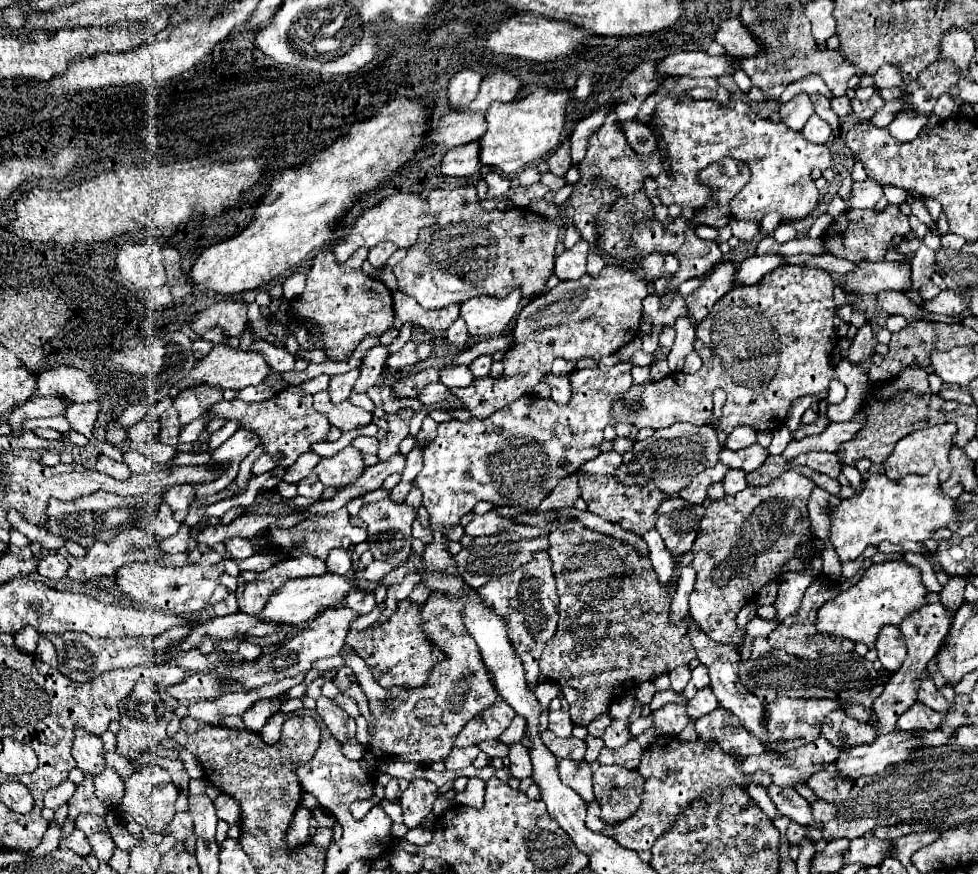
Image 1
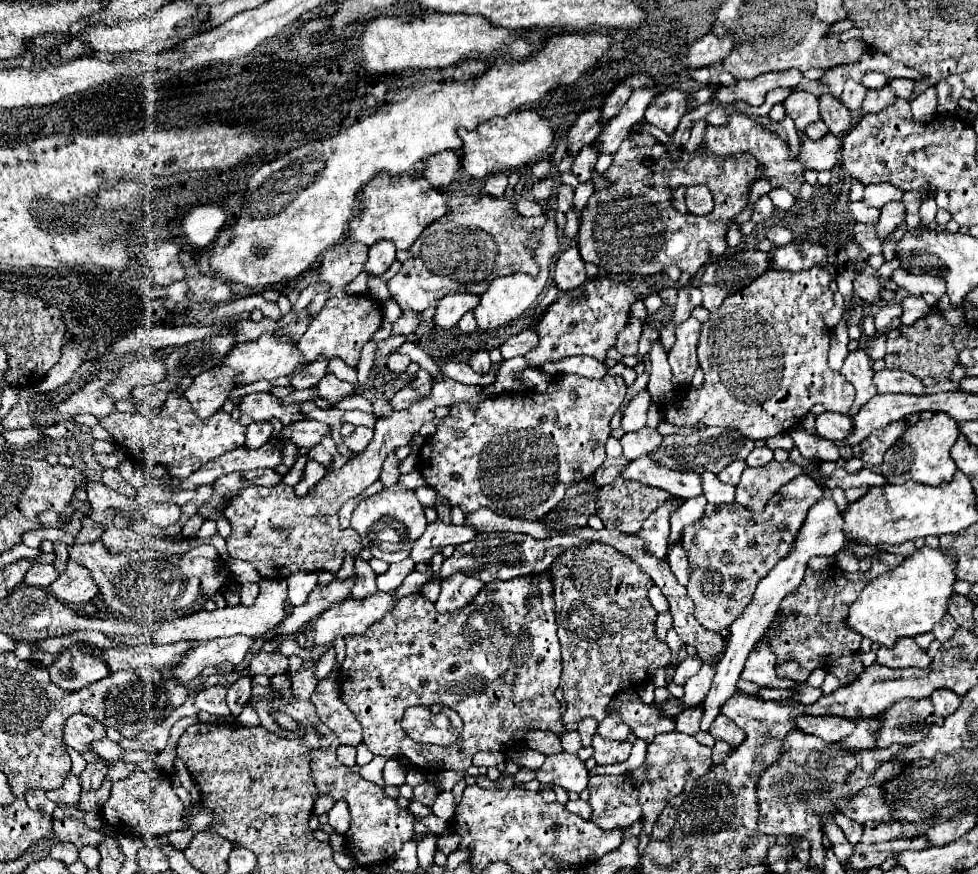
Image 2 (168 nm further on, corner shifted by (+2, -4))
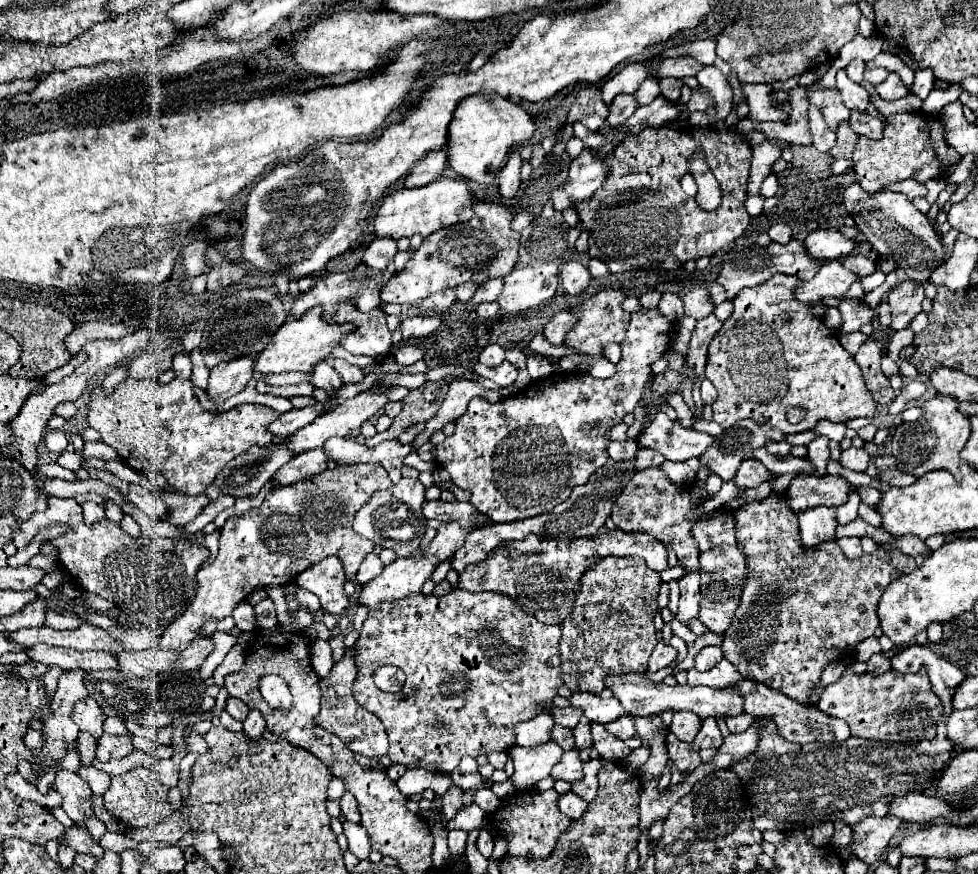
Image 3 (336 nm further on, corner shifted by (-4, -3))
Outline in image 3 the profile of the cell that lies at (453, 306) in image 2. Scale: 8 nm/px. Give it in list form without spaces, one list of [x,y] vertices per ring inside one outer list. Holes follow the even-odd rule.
[[[490,280],[490,282],[482,284],[482,286],[474,292],[470,304],[472,304],[472,306],[478,306],[478,304],[482,304],[482,302],[494,302],[500,290],[502,290],[502,280]]]

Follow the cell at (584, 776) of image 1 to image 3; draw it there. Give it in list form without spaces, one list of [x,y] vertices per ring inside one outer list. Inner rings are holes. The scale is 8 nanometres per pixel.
[[[570,750],[570,752],[564,752],[562,760],[552,768],[552,774],[550,774],[554,780],[564,780],[564,782],[580,782],[584,778],[584,772],[582,772],[582,760],[578,756],[578,750]]]

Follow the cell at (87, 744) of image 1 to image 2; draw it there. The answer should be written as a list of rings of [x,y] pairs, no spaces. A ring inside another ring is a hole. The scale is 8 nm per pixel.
[[[76,713],[66,719],[64,743],[74,747],[78,753],[88,751],[88,745],[96,739],[102,739],[104,735],[106,735],[104,725],[94,717],[88,717],[86,713]]]

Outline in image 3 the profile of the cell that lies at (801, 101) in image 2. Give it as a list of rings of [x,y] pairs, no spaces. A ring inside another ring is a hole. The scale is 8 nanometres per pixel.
[[[836,88],[832,90],[814,90],[808,92],[808,102],[812,106],[818,106],[822,110],[822,116],[826,120],[826,124],[836,130],[838,122],[842,122],[844,118],[848,118],[848,108],[842,102],[842,96]]]

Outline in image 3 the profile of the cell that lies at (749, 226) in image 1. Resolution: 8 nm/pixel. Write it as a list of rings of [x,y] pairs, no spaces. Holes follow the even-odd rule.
[[[768,174],[766,176],[766,180],[762,182],[762,190],[760,190],[760,194],[762,196],[776,196],[778,194],[778,174]]]

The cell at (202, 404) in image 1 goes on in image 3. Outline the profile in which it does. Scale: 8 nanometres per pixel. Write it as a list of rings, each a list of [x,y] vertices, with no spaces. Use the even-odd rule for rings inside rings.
[[[244,356],[214,366],[210,370],[208,388],[206,388],[208,400],[214,404],[222,404],[230,396],[242,392],[242,388],[252,378],[252,362],[254,360],[250,356]]]

